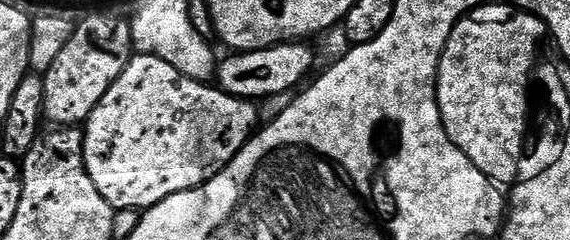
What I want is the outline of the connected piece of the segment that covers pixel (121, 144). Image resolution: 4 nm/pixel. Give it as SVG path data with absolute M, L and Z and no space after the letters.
M137 54L83 125L85 169L95 182L95 190L115 210L148 210L171 194L198 188L218 176L255 135L258 124L258 105L254 101L228 96L212 83L187 78L163 58Z

